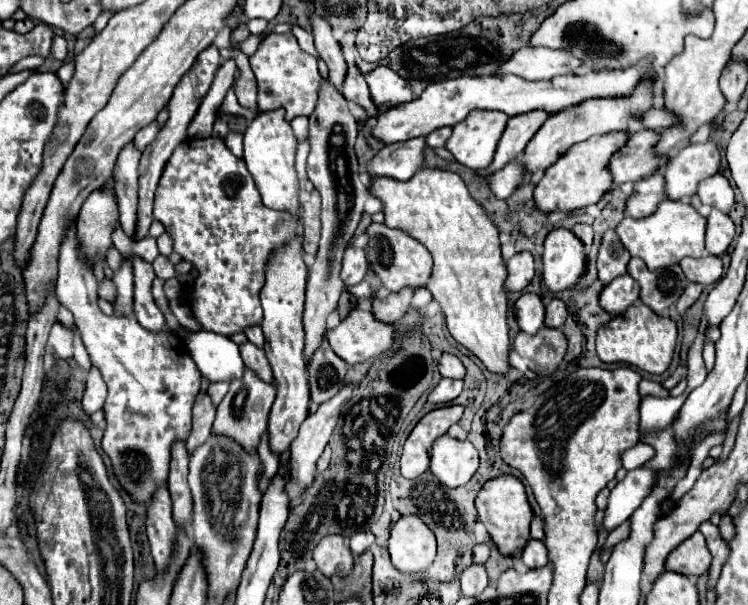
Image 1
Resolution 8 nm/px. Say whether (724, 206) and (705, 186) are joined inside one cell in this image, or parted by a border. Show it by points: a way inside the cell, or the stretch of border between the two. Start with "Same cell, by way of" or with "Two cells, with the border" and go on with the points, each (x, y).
Same cell, by way of (720, 193)

